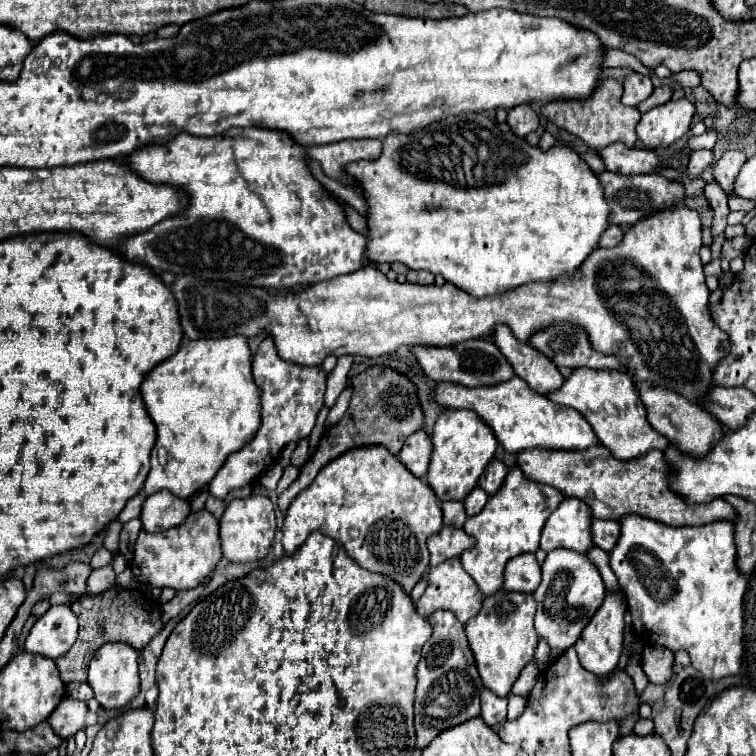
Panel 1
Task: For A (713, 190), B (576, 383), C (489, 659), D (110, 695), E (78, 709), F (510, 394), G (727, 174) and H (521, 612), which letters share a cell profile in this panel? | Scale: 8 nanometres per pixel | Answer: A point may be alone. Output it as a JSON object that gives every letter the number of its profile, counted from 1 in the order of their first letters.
{"A":1,"B":2,"C":3,"D":4,"E":5,"F":6,"G":7,"H":3}

